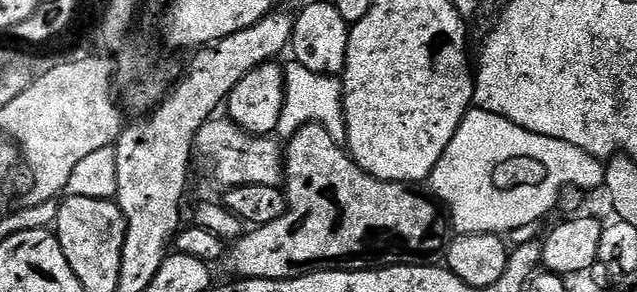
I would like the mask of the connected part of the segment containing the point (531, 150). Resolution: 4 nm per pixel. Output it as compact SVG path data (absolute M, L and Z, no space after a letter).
M473 106L457 127L455 138L451 138L443 158L439 158L427 184L428 187L433 187L432 195L440 201L443 208L445 203L444 211L447 216L449 211L458 233L506 234L505 232L525 228L528 224L543 219L560 202L561 192L567 191L568 188L582 188L583 191L589 192L592 188L600 189L604 182L605 164L591 154L579 150L579 146L571 146L571 142L523 130L523 126L515 126L515 122L511 122L505 116L491 114L487 110Z

